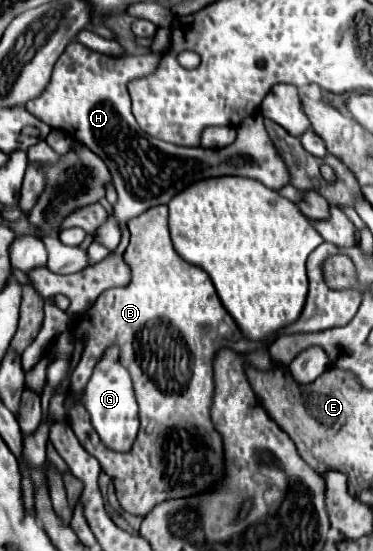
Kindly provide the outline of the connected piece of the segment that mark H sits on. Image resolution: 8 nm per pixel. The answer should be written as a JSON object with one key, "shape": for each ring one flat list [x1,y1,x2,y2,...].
{"shape":[[71,42,59,56,49,86,39,98,25,104,33,116,55,130,69,132,107,164,117,190,117,202,107,216,107,224,101,224,101,228,93,232,93,242,103,244,111,252,121,242,123,226,127,226,131,218,143,214,151,206,167,204,181,188,187,188,197,180,235,174,259,180,273,190,281,190,291,182,287,164,273,146,261,114,247,118,237,128,237,140,219,150,175,146,145,134,131,114,127,82,151,74,159,60,161,56,151,52,143,56,107,56,89,50,79,42]]}

